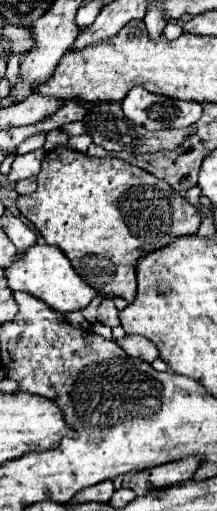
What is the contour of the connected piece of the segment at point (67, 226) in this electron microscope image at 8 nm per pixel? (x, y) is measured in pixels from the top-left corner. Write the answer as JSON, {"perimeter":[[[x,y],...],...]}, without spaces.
{"perimeter":[[[57,147],[55,151],[45,155],[41,171],[37,175],[37,191],[31,195],[21,195],[17,199],[17,207],[21,215],[39,229],[49,245],[57,245],[69,257],[73,269],[85,283],[89,283],[103,295],[123,297],[129,303],[137,293],[137,261],[145,257],[145,253],[153,253],[155,249],[171,245],[175,237],[195,235],[201,225],[201,213],[197,211],[197,207],[193,207],[165,181],[139,167],[133,167],[123,159],[97,159],[79,151],[71,151],[69,147]]]}

